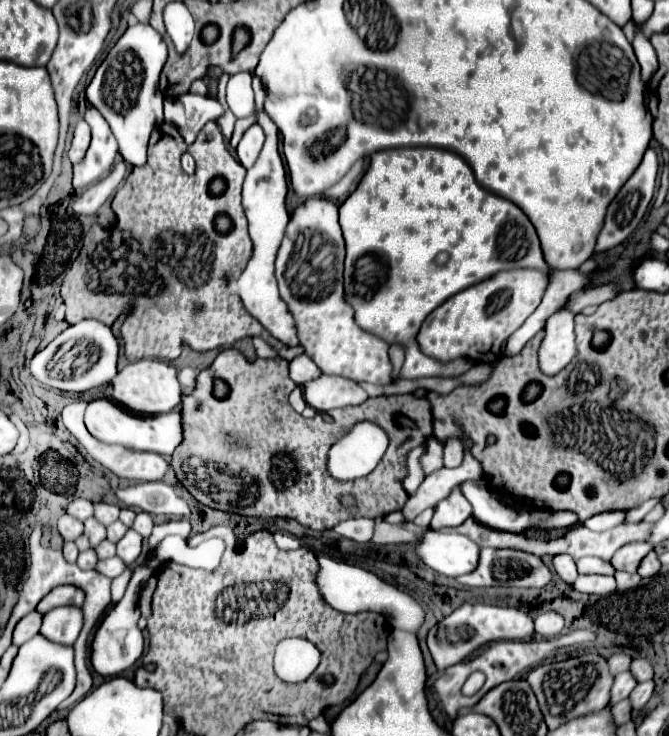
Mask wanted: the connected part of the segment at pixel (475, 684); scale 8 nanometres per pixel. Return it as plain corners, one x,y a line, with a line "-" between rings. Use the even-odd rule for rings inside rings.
473,673
463,685
463,695
475,695
483,687
483,683
485,683
483,673

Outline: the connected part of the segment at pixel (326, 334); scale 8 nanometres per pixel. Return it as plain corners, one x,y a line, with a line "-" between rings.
307,199
303,201
291,215
287,233
281,241
281,247
277,251
275,259
275,277
279,281
279,293
281,299
289,305
289,311
295,317
297,323
297,335
305,349
305,353
317,363
317,367
323,373
329,375
343,375
353,381
367,381
377,385
389,385
391,383
391,361
387,355
387,343
379,337
363,331
353,321
353,309
343,301
343,259
345,259
345,243
339,227
339,215
337,205
329,199

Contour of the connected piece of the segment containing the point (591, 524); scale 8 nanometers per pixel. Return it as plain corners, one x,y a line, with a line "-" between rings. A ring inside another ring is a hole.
609,511
609,513
601,513
601,515
595,515
595,517
587,519
583,525
587,525
593,531
605,531
605,529
611,529
611,527
619,525
623,521
623,517
625,517
623,511

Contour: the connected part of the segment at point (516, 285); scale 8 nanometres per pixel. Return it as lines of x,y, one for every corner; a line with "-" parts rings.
535,269
499,271
493,277
471,285
439,305
421,325
417,335
425,355
439,361
467,357
477,363
491,363
501,355
509,335
517,331
525,319
539,307
547,289
547,275

